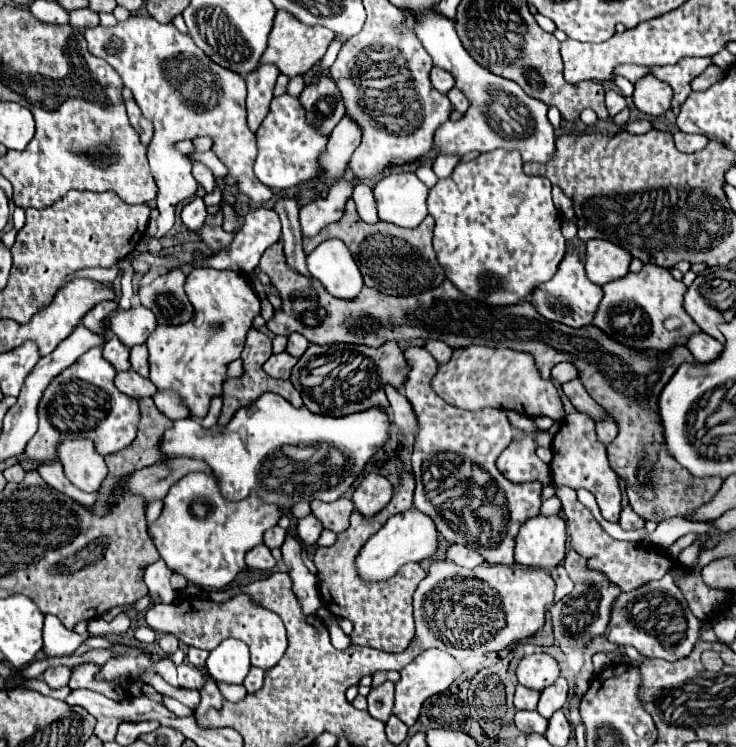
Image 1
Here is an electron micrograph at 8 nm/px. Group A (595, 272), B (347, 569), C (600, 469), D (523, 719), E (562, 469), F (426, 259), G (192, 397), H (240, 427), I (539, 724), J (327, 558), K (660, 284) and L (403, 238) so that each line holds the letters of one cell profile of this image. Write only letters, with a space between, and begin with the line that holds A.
A
B J
C E
D I
F L
G
H
K

